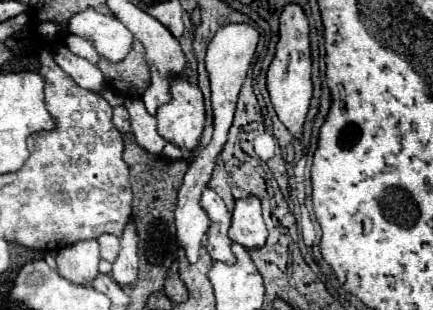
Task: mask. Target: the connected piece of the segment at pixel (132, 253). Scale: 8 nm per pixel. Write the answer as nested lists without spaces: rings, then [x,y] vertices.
[[[130,220],[120,238],[120,254],[112,266],[112,278],[120,286],[128,286],[138,276],[138,234],[136,224]]]

